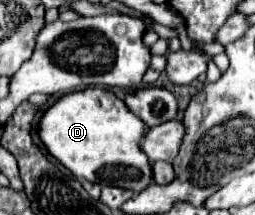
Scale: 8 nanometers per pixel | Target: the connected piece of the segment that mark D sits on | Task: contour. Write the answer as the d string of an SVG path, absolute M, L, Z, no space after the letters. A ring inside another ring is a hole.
M87 88L65 94L57 100L39 122L39 136L47 152L67 166L77 178L85 178L95 184L111 184L133 194L153 184L151 162L141 152L141 140L147 134L147 126L135 116L121 98L103 88ZM105 96L109 106L103 104Z

